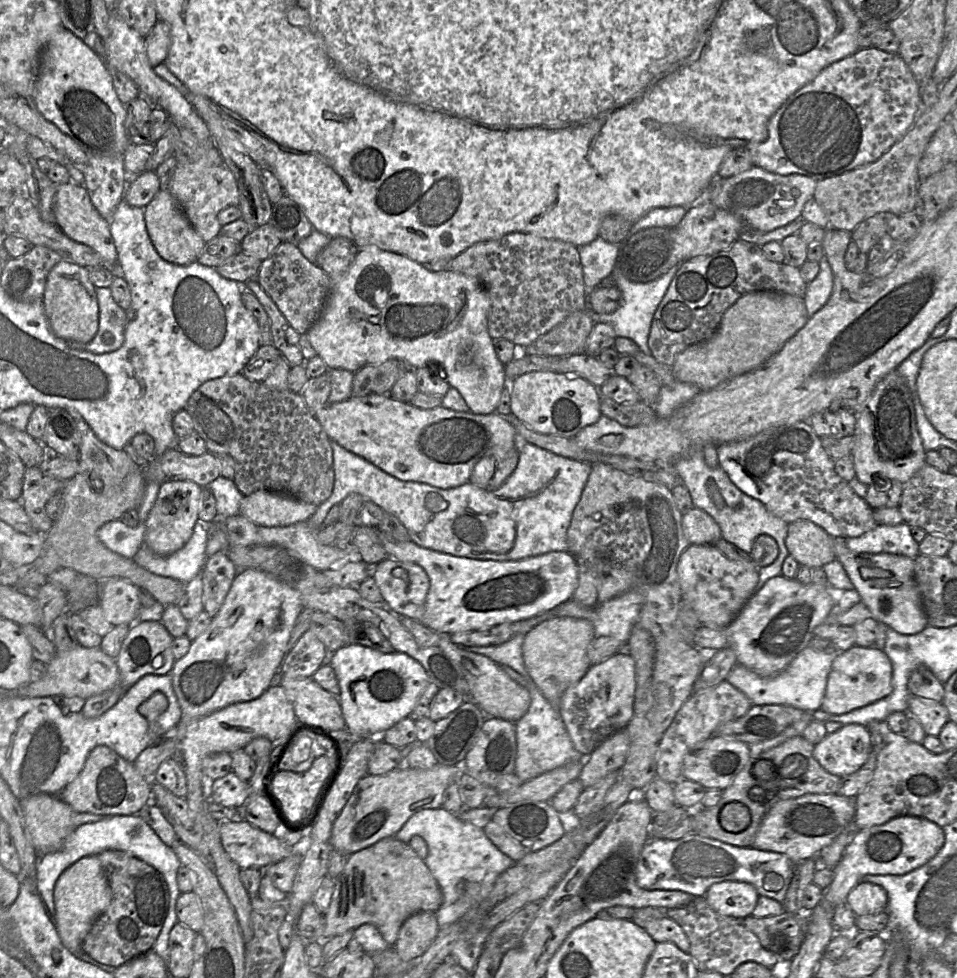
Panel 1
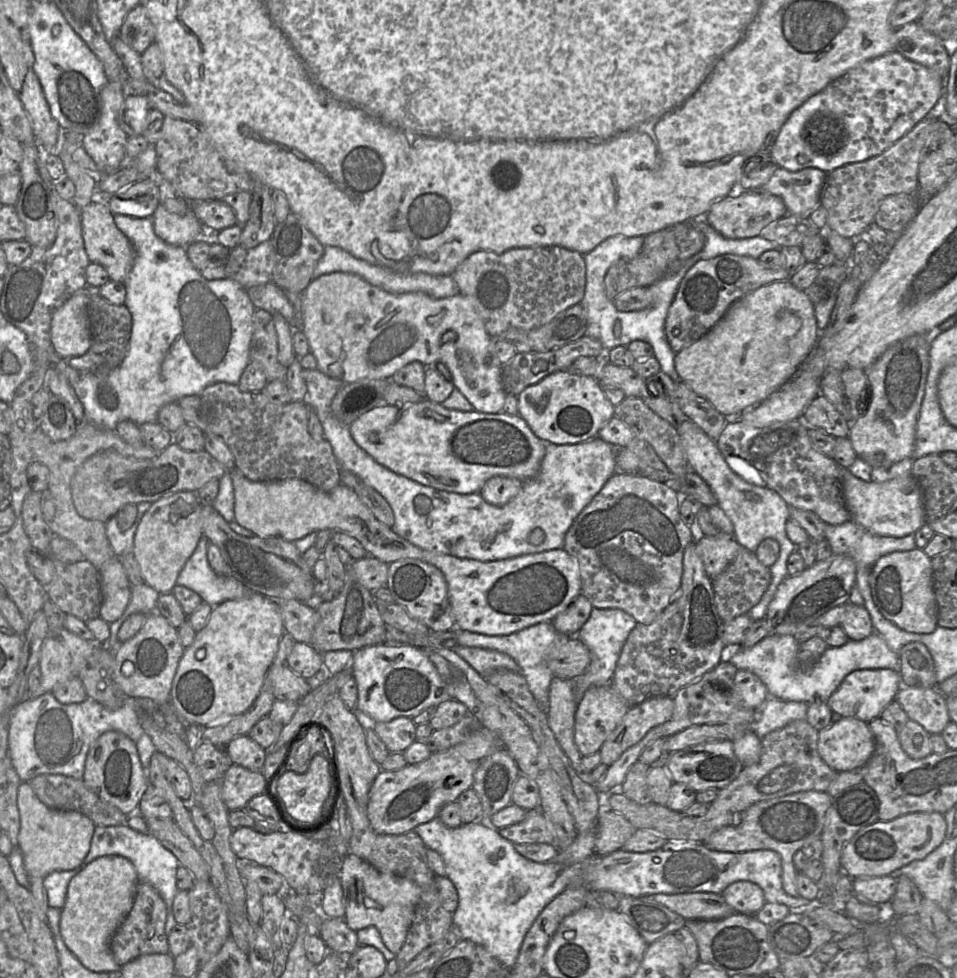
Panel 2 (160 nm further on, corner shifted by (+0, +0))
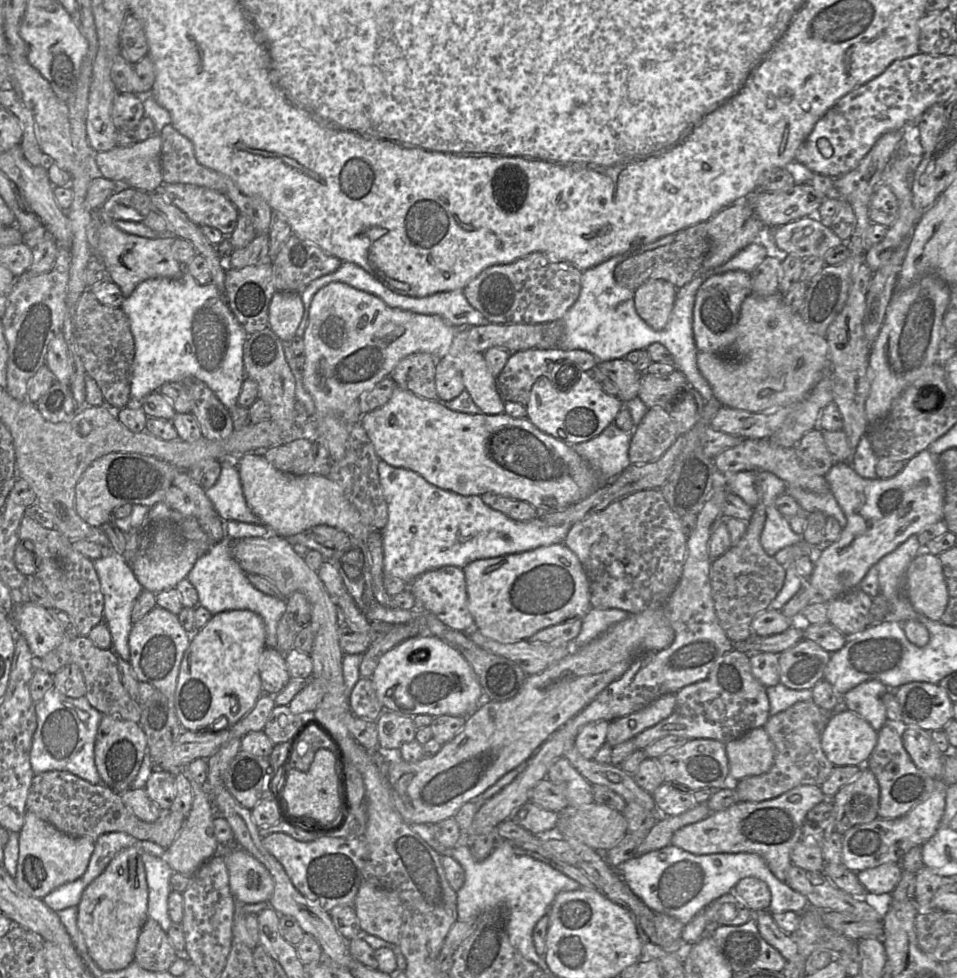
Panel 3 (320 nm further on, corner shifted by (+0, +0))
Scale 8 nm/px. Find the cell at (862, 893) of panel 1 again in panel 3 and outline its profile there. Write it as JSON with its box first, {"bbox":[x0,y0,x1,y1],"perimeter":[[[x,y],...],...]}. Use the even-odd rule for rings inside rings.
{"bbox":[856,862,902,895],"perimeter":[[[889,862],[856,874],[867,892],[875,895],[891,894],[901,879],[902,868],[899,863]]]}

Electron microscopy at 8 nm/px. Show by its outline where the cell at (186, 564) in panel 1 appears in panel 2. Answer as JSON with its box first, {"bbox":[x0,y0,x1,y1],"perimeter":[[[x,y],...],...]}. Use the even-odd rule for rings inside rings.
{"bbox":[177,535,248,607],"perimeter":[[[203,535],[177,578],[177,584],[196,592],[203,602],[215,607],[228,600],[243,598],[248,590],[233,577],[216,574],[208,562],[207,550],[210,542]]]}

